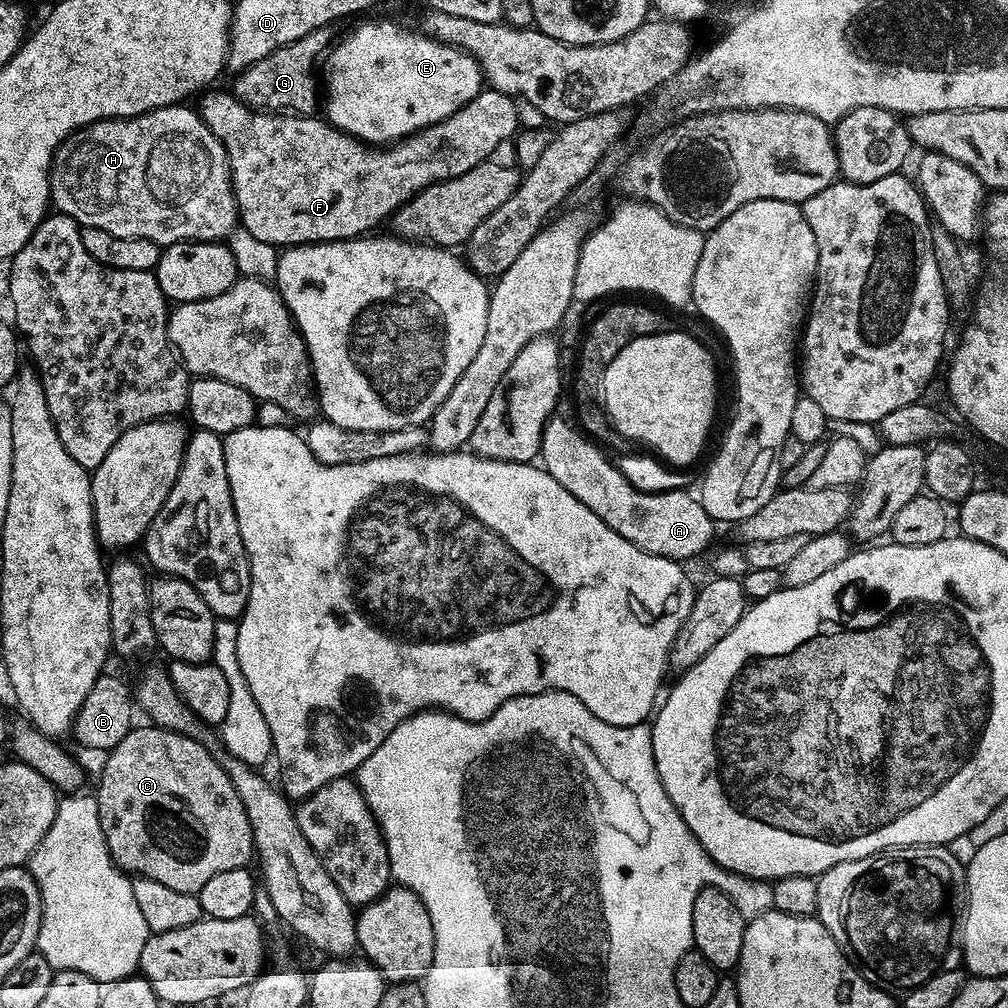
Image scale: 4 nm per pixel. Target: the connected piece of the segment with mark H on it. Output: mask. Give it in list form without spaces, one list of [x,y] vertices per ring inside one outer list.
[[[172,104],[168,108],[159,108],[153,112],[144,112],[141,116],[130,116],[127,120],[100,120],[96,124],[89,124],[79,132],[73,132],[59,148],[56,157],[52,159],[50,173],[50,192],[54,197],[54,208],[57,213],[63,214],[83,225],[84,228],[101,228],[106,234],[114,234],[118,238],[131,240],[149,240],[161,246],[182,244],[193,240],[211,240],[224,242],[235,228],[238,228],[238,213],[236,210],[236,195],[232,193],[232,171],[228,165],[228,155],[222,142],[214,136],[211,130],[204,125],[199,111],[192,112],[188,106]]]

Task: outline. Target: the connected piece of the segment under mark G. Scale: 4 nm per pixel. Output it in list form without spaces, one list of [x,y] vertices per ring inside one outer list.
[[[331,27],[319,28],[266,54],[266,58],[254,62],[237,75],[240,77],[230,85],[232,95],[247,108],[274,113],[283,110],[285,113],[298,116],[316,116],[322,104],[322,92],[318,87],[318,65],[333,43],[332,31]]]

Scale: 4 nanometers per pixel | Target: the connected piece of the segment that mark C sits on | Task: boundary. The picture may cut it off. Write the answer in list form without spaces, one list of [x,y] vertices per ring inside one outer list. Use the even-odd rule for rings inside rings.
[[[133,727],[132,731],[126,734],[126,738],[122,738],[122,742],[118,742],[118,746],[114,746],[107,753],[108,761],[105,762],[104,769],[100,772],[100,785],[94,789],[94,795],[98,802],[98,818],[102,822],[102,834],[106,838],[106,846],[110,850],[112,861],[116,863],[121,872],[131,874],[136,878],[145,876],[154,882],[162,882],[162,886],[170,886],[170,890],[199,894],[202,886],[206,886],[206,882],[210,882],[210,878],[214,878],[214,874],[222,874],[222,870],[243,868],[249,863],[248,859],[253,859],[252,827],[248,821],[246,810],[242,806],[242,798],[238,798],[238,790],[234,790],[226,770],[222,770],[222,766],[218,766],[218,762],[207,748],[202,747],[197,740],[191,740],[189,736],[183,736],[165,728],[147,727]]]

